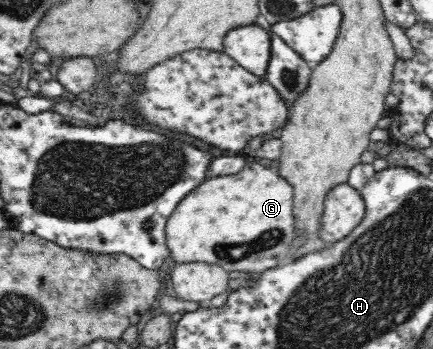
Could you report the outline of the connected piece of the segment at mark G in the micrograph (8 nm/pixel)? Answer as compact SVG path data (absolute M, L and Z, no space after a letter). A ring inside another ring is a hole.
M247 162L243 166L243 170L239 174L231 174L231 176L217 176L213 180L205 179L197 188L194 188L179 204L176 206L173 214L166 223L166 241L171 252L171 257L175 263L203 262L207 264L217 265L224 268L228 273L232 270L235 272L257 272L262 273L264 270L280 267L291 262L291 242L298 236L298 231L295 230L295 218L293 218L293 188L291 184L281 178L275 170L269 170L257 162Z

